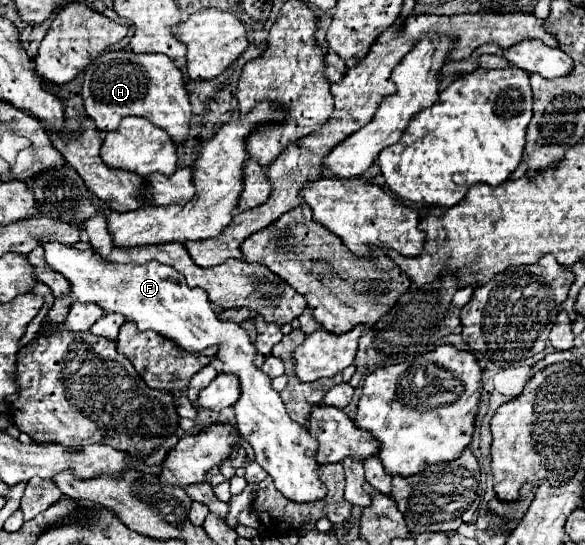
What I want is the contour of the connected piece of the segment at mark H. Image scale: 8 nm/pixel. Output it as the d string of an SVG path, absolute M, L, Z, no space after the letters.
M107 50L83 72L83 106L99 130L115 130L121 118L141 116L167 130L175 144L187 140L191 104L181 70L163 54L135 54L131 50Z

